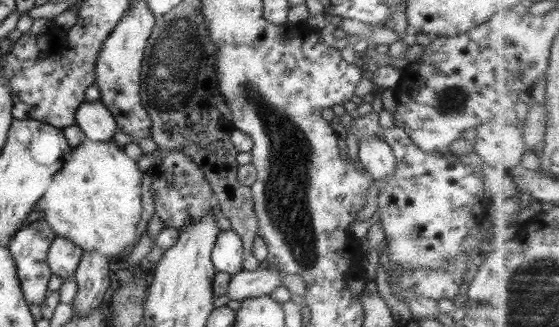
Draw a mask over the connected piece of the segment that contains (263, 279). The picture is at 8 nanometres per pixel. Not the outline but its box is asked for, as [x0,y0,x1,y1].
[225,267,282,301]

